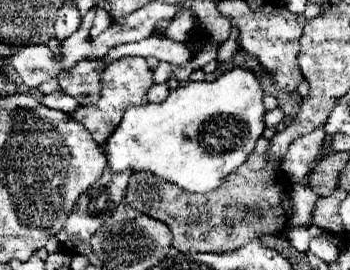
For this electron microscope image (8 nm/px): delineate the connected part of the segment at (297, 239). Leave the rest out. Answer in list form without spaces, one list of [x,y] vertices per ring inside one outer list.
[[[308,225],[308,227],[290,227],[286,237],[288,237],[290,245],[292,245],[296,251],[306,253],[306,251],[308,251],[308,243],[310,243],[312,237],[316,237],[316,233],[324,233],[324,235],[332,237],[332,233],[328,233],[328,231],[324,231],[324,229],[316,227],[316,225]]]

